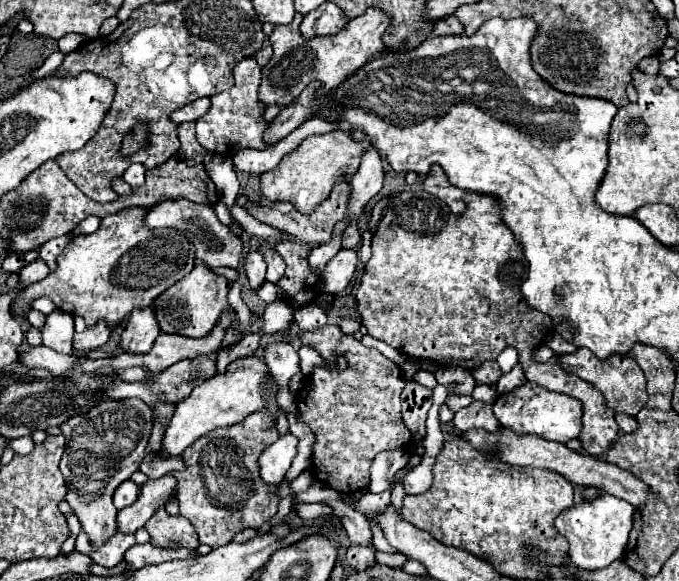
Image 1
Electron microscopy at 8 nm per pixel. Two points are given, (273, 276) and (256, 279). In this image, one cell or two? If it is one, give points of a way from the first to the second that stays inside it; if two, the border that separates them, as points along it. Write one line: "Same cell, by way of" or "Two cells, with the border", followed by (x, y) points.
Two cells, with the border (262, 251), (264, 259), (267, 263), (267, 273), (265, 276), (265, 280)

